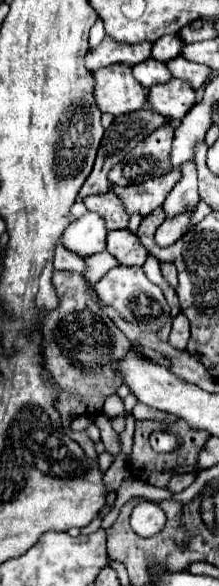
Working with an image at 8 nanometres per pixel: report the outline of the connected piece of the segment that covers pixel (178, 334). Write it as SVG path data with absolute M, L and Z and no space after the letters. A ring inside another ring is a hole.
M180 313L180 315L174 317L174 323L172 323L172 331L170 331L168 343L170 343L174 349L184 351L188 339L190 339L190 321Z

